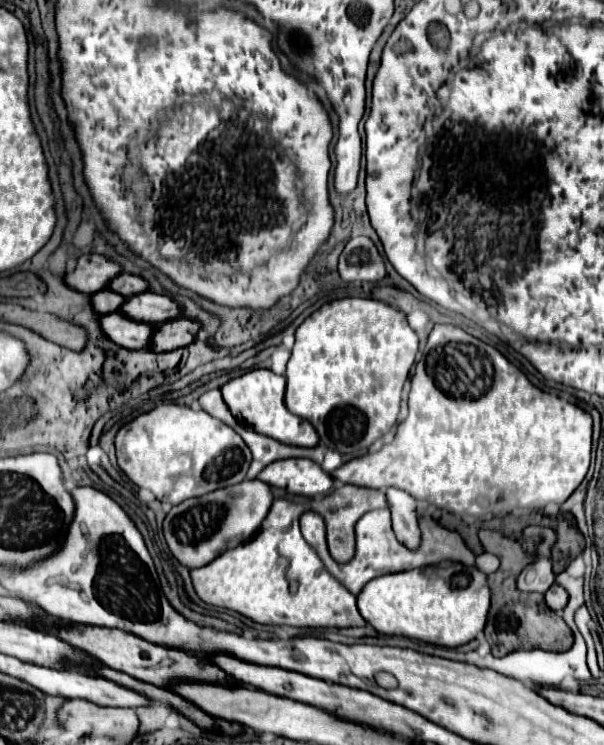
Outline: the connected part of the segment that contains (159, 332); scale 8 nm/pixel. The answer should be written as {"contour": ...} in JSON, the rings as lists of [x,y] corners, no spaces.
{"contour":[[[184,317],[170,319],[154,329],[148,349],[156,351],[156,353],[166,353],[166,351],[186,347],[196,339],[198,329],[200,329],[200,325],[190,319],[184,319]]]}

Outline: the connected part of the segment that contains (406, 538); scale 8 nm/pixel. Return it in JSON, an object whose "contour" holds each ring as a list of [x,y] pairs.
{"contour":[[[388,489],[386,497],[390,499],[390,505],[392,505],[392,527],[394,527],[396,539],[402,541],[402,545],[406,545],[408,549],[418,549],[422,541],[420,527],[416,523],[418,503],[410,495],[398,489]]]}

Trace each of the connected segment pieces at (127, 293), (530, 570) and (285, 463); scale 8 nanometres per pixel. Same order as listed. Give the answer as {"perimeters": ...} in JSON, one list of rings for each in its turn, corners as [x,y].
{"perimeters":[[[[120,273],[116,275],[114,279],[110,279],[108,283],[108,289],[122,295],[122,297],[132,297],[132,295],[138,295],[142,291],[148,289],[148,283],[136,275],[128,275],[128,273]]],[[[536,559],[520,573],[520,589],[544,594],[554,585],[555,577],[548,559]]],[[[282,459],[282,461],[274,461],[270,465],[266,465],[256,479],[262,479],[264,483],[268,483],[270,487],[280,487],[288,491],[288,483],[290,483],[290,493],[292,495],[300,495],[300,497],[324,497],[330,487],[332,487],[332,477],[320,469],[320,465],[316,465],[310,459]]]]}

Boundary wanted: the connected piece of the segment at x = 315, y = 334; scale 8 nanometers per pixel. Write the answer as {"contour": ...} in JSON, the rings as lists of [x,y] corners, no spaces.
{"contour":[[[346,297],[326,303],[296,329],[296,343],[286,366],[286,407],[310,421],[328,449],[356,457],[358,449],[366,451],[396,425],[402,387],[418,348],[418,335],[410,329],[406,315],[382,301]]]}

